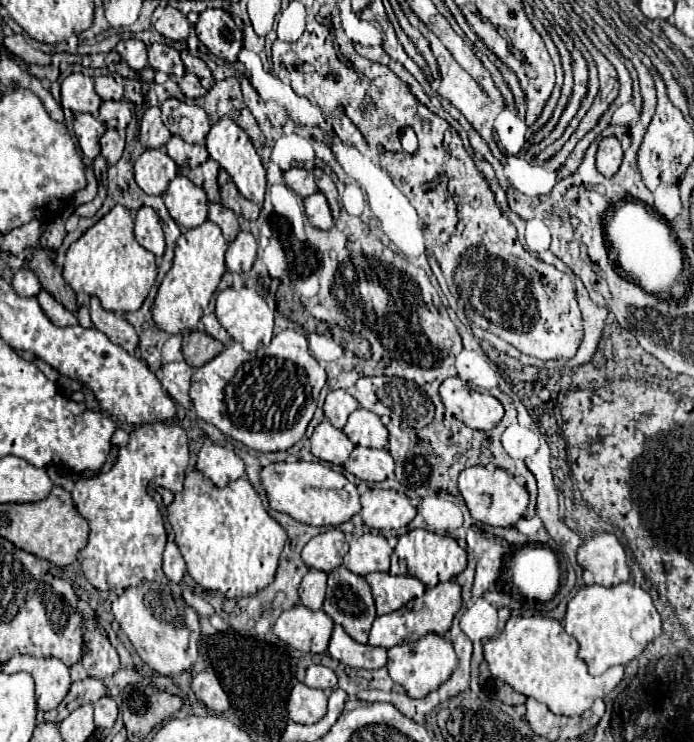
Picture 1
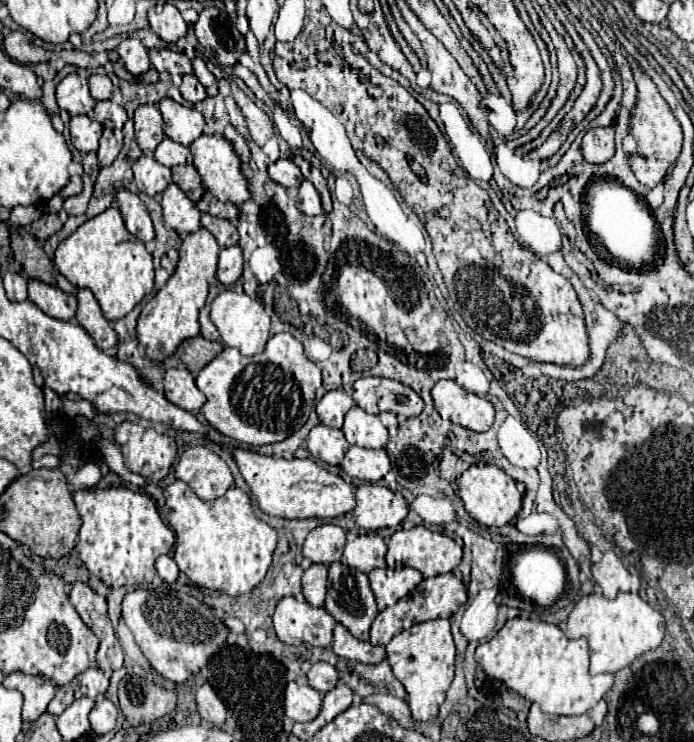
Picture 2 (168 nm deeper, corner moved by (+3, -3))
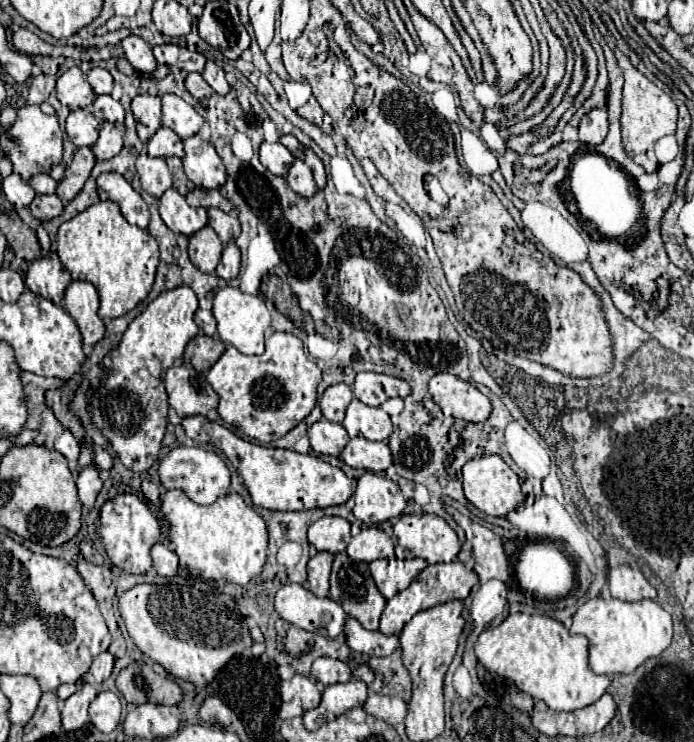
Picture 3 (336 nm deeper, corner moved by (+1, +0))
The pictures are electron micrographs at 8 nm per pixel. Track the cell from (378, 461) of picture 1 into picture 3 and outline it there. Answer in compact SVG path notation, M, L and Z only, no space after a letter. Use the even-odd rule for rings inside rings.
M354 437L348 441L340 459L356 469L366 469L372 473L382 473L392 465L393 458L386 441L368 441L364 437Z

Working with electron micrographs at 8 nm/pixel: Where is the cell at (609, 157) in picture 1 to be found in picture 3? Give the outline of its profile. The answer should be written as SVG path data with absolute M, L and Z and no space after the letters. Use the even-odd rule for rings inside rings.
M592 109L586 115L582 115L578 125L578 139L588 145L600 145L604 141L604 135L608 133L608 115L606 109Z

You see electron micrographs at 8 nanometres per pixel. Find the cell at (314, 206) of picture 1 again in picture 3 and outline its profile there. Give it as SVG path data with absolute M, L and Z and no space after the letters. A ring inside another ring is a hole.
M294 159L294 163L288 169L286 181L292 187L292 191L296 191L302 197L310 197L318 189L312 177L312 169L302 159Z

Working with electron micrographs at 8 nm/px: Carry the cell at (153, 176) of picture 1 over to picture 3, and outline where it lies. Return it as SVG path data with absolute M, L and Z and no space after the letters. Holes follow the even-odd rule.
M142 153L136 161L136 171L140 177L140 185L146 193L152 197L162 197L162 193L172 187L172 173L166 167L164 159L150 157L148 153Z

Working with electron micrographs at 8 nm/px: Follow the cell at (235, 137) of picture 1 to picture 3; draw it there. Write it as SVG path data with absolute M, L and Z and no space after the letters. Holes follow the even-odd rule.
M192 135L184 141L182 163L186 177L196 187L218 189L220 183L224 183L226 179L226 167L220 155L216 155L214 145L200 139L198 135Z

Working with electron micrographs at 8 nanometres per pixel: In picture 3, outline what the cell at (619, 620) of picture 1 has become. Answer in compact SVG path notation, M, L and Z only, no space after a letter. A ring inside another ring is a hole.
M604 587L599 597L586 601L574 615L570 633L588 637L590 641L590 669L600 675L632 673L646 659L658 657L672 643L672 619L652 599L638 603L620 601L611 596Z

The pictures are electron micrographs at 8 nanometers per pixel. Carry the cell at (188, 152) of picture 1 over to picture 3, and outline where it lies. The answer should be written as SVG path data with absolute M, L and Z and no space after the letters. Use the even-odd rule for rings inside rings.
M160 127L150 139L148 139L148 155L150 157L182 157L184 147L182 139L168 127Z

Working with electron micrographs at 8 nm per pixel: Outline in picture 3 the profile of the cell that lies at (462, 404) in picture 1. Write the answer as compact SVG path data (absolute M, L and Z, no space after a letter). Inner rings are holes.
M436 373L428 383L428 391L443 414L454 419L482 423L492 411L486 395L482 395L472 383L462 381L452 373Z

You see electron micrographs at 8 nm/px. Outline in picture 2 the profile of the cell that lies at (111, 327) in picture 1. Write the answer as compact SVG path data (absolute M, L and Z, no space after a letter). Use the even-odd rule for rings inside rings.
M78 290L76 298L78 298L78 312L76 312L78 324L94 338L94 342L102 350L116 348L118 334L114 332L112 324L100 312L100 306L98 306L94 294L90 290Z

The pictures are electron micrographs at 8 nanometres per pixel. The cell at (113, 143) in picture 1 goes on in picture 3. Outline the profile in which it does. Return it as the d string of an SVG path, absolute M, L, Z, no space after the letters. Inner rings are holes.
M100 122L100 137L92 145L92 151L94 151L96 159L98 161L112 159L114 155L120 153L120 149L122 149L122 133L111 122Z

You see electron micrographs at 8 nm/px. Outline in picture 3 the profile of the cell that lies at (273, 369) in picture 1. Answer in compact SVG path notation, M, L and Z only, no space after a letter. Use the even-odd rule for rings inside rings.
M272 333L266 339L266 351L258 357L248 357L240 353L236 347L228 347L224 355L216 361L216 365L210 369L210 373L206 375L212 389L220 395L220 405L218 405L220 417L228 425L244 433L246 437L258 439L260 443L270 443L284 437L304 417L308 417L317 404L317 389L322 382L322 371L313 357L310 357L309 352L304 350L304 343L292 333Z

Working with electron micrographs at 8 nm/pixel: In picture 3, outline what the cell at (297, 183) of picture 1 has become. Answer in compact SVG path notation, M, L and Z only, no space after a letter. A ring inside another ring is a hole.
M266 141L260 143L258 155L264 167L268 167L274 175L282 175L282 177L286 177L288 167L292 165L294 159L294 155L282 143L266 143Z

